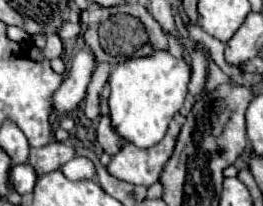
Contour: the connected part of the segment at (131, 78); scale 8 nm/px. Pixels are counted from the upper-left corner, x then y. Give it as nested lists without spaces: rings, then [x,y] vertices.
[[[159,51],[149,57],[127,59],[117,65],[109,75],[111,95],[109,95],[109,117],[111,127],[129,143],[147,149],[157,145],[173,115],[183,107],[187,97],[191,69],[183,59],[175,59],[169,51]]]

